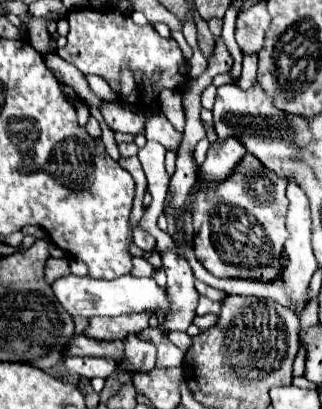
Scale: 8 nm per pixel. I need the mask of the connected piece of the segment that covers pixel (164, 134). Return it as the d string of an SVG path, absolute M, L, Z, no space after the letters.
M163 113L155 115L155 117L149 117L147 119L147 125L145 125L145 135L147 139L155 139L159 141L167 151L175 151L179 149L181 141L183 141L183 133L179 133Z

